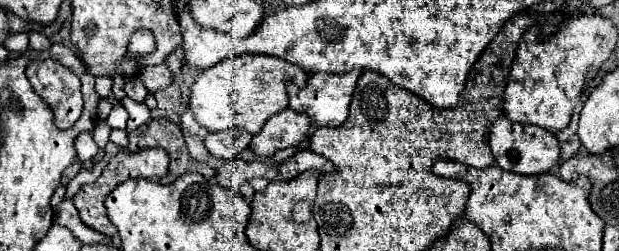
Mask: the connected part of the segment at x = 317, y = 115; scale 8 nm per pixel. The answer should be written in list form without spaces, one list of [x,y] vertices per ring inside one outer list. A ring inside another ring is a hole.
[[[354,69],[346,75],[326,75],[326,73],[314,73],[308,77],[308,85],[304,89],[298,89],[296,85],[288,87],[290,95],[290,109],[298,113],[306,113],[312,121],[310,137],[316,131],[316,127],[338,127],[348,117],[348,105],[352,101],[352,93],[356,89],[356,81],[362,75],[362,69]]]

